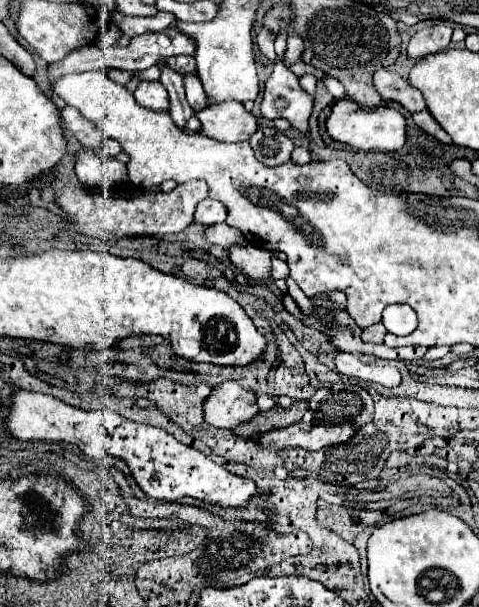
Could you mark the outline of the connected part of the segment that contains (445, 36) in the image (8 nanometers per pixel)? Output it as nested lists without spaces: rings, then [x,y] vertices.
[[[437,24],[437,26],[427,26],[423,30],[419,30],[407,46],[407,58],[411,62],[417,62],[429,54],[437,54],[441,50],[447,50],[451,46],[451,34],[453,28],[445,26],[445,24]]]

